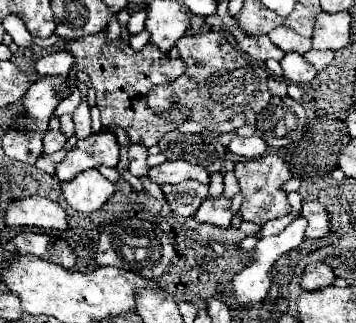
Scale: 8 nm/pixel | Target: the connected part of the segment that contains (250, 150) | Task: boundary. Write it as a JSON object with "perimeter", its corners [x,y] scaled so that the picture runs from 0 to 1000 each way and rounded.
{"perimeter":[[[708,418],[697,430],[685,424],[657,424],[640,449],[640,467],[674,480],[674,486],[691,486],[691,492],[725,492],[747,474],[747,443],[742,430],[730,430],[725,418]]]}

